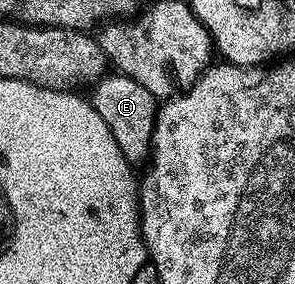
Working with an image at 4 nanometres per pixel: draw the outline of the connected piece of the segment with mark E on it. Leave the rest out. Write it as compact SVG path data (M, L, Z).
M118 72L108 73L90 87L89 101L91 106L109 124L109 132L113 132L113 140L117 140L117 148L132 164L146 163L151 153L151 137L155 127L157 100L137 80Z

